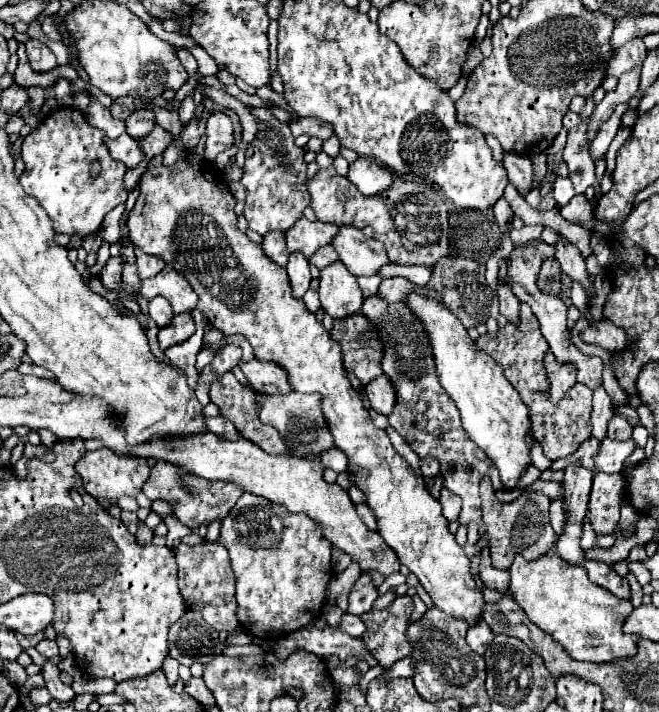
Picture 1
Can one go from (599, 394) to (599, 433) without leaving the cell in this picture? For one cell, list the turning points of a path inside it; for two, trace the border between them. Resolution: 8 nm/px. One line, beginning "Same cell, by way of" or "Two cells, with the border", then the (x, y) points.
Same cell, by way of (604, 414)

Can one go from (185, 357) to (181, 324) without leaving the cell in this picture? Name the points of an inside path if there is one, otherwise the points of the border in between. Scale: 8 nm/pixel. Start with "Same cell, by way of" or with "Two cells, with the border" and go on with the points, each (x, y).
Two cells, with the border (165, 352), (166, 349), (169, 349), (174, 345), (178, 345), (178, 343), (184, 342), (186, 341), (186, 339), (189, 339), (196, 332), (197, 327)

